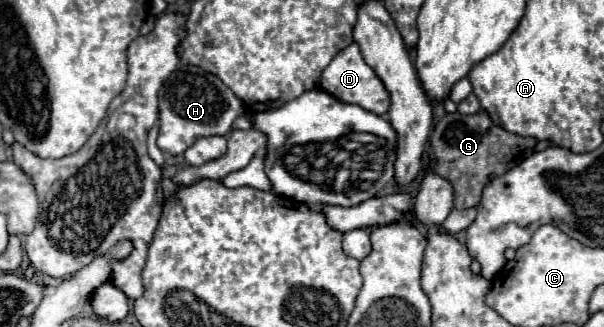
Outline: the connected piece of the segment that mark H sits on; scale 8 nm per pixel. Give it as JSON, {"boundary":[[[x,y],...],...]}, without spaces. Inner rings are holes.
{"boundary":[[[180,66],[158,92],[160,108],[160,132],[158,148],[170,154],[182,154],[192,140],[200,136],[224,136],[232,130],[232,122],[244,114],[242,102],[226,88],[216,76],[202,70],[200,66]]]}

